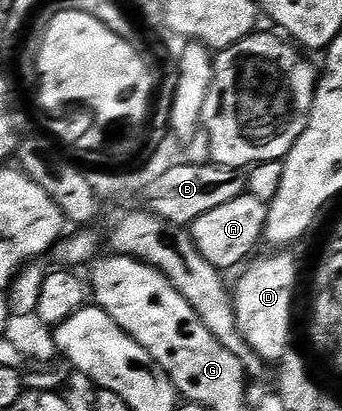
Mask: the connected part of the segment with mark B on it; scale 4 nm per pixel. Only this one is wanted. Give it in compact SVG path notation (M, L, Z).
M188 163L174 167L165 172L155 183L143 192L144 208L167 223L175 223L182 227L192 226L199 215L207 215L215 207L223 207L223 203L231 203L231 199L246 196L247 177L240 169L223 167L222 165L190 165Z

